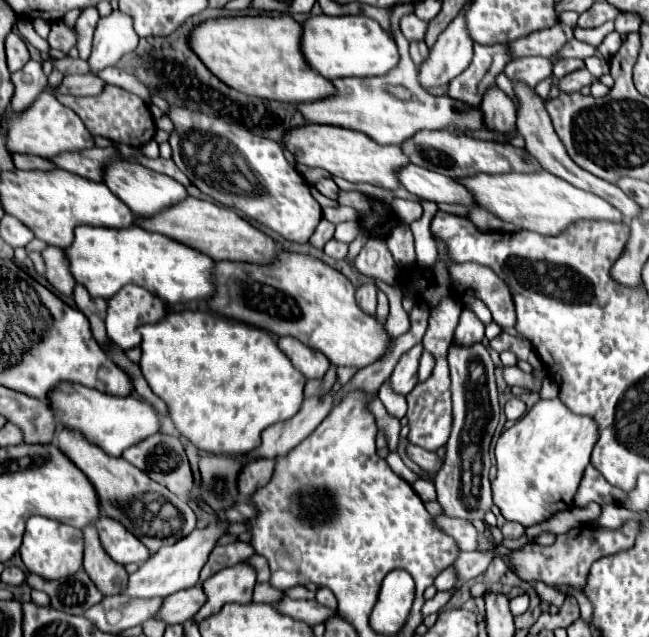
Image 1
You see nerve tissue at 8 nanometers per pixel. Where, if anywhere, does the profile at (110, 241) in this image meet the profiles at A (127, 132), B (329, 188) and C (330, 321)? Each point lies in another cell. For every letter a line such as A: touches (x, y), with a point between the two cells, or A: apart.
A: apart
B: apart
C: touches (213, 281)

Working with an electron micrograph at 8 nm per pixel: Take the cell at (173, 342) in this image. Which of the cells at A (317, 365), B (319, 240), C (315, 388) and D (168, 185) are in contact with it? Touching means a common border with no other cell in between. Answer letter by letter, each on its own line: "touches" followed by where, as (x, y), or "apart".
A: touches (290, 360)
B: apart
C: touches (303, 390)
D: apart

